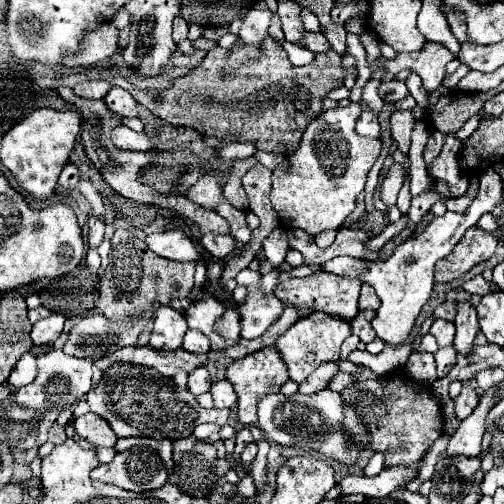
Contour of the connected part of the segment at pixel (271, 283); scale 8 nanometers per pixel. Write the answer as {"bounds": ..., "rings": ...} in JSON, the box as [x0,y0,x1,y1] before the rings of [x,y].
{"bounds":[260,271,278,293],"rings":[[[271,271],[267,274],[262,275],[260,289],[265,293],[273,293],[278,282],[278,271]]]}

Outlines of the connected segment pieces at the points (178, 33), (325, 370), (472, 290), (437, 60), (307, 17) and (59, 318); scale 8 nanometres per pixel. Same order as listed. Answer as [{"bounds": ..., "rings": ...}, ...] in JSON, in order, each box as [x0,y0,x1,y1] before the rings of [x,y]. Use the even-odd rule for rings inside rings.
[{"bounds":[173,16,189,42],"rings":[[[177,16],[173,20],[173,40],[181,42],[183,38],[187,38],[187,30],[189,30],[189,24],[181,16]]]},{"bounds":[299,362,339,394],"rings":[[[327,362],[327,364],[321,364],[307,380],[303,380],[299,384],[299,392],[301,394],[315,394],[319,390],[325,390],[329,388],[329,382],[331,378],[339,372],[339,366],[335,362]]]},{"bounds":[461,276,489,296],"rings":[[[475,276],[475,278],[467,280],[467,282],[463,282],[461,288],[465,292],[469,292],[469,294],[479,294],[479,296],[485,296],[489,292],[489,284],[483,280],[483,276]]]},{"bounds":[381,42,455,92],"rings":[[[427,42],[421,52],[411,52],[411,54],[397,54],[395,60],[381,58],[381,64],[391,72],[397,74],[403,68],[413,70],[415,74],[421,76],[423,86],[427,92],[435,92],[435,88],[441,86],[441,80],[445,76],[445,66],[453,60],[455,56],[443,46],[435,42]]]},{"bounds":[301,10,321,32],"rings":[[[301,10],[301,16],[303,16],[307,32],[321,32],[321,24],[319,24],[319,20],[317,20],[315,14],[311,14],[309,10]]]},{"bounds":[31,314,65,346],"rings":[[[51,314],[49,318],[43,318],[43,320],[35,322],[33,330],[31,330],[33,344],[37,344],[37,346],[53,344],[59,338],[59,334],[63,332],[63,324],[65,324],[63,314]]]}]

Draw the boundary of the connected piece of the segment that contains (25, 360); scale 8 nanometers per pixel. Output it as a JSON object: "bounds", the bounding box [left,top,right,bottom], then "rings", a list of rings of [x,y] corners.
{"bounds":[7,352,37,388],"rings":[[[31,352],[23,354],[21,360],[15,364],[15,368],[13,368],[13,372],[11,372],[11,376],[9,376],[7,382],[19,388],[19,386],[25,386],[31,380],[35,380],[35,376],[37,376],[37,364],[35,364],[35,360],[37,358]]]}

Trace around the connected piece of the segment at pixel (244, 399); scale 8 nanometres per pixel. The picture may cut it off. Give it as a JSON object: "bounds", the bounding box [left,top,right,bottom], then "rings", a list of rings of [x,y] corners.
{"bounds":[227,346,289,424],"rings":[[[269,346],[269,348],[263,348],[259,352],[253,352],[241,360],[235,360],[227,366],[227,380],[235,386],[235,392],[239,394],[239,422],[243,424],[255,424],[255,414],[257,414],[257,402],[259,398],[263,398],[265,394],[271,394],[271,392],[281,392],[281,386],[289,380],[289,374],[287,374],[287,366],[285,362],[281,360],[279,352]]]}

